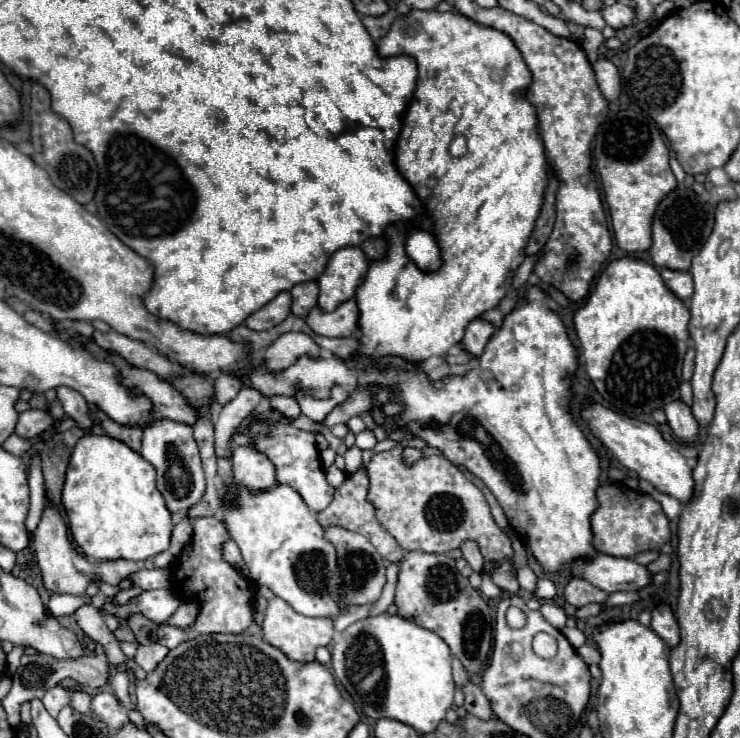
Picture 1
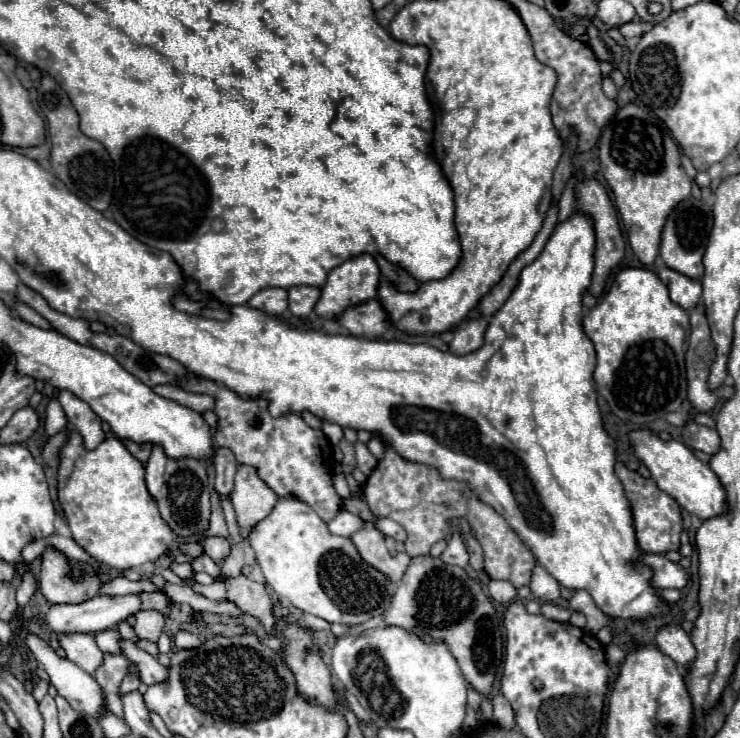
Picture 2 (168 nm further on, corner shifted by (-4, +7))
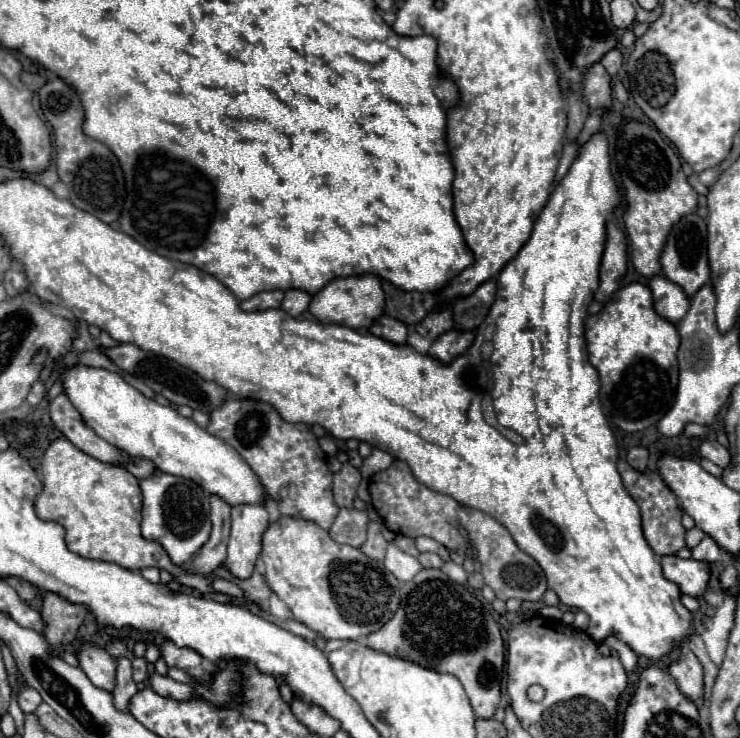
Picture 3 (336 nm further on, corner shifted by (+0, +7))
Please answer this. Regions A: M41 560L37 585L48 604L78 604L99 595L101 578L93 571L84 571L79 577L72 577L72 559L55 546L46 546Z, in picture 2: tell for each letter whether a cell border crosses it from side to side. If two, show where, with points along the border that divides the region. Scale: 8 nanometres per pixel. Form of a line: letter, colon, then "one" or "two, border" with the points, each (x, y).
A: one

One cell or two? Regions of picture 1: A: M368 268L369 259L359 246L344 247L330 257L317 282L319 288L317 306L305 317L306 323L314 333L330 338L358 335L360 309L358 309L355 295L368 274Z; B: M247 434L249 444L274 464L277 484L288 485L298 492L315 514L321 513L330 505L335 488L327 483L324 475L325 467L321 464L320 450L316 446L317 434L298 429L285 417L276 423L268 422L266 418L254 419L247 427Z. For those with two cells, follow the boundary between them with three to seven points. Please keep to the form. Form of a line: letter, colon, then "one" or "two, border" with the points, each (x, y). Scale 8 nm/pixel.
A: two, border (354, 298), (349, 298), (330, 311), (323, 310), (317, 306)
B: one

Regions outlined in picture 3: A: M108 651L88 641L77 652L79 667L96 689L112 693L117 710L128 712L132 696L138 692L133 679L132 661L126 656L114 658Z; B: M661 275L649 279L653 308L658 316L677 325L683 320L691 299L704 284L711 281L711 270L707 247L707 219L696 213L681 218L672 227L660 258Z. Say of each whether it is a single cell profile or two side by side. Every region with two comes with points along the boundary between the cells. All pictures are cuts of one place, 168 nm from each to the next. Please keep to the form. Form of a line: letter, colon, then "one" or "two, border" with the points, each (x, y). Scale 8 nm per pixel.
A: two, border (115, 658), (115, 684), (112, 692)
B: two, border (661, 275), (673, 281), (690, 299)

